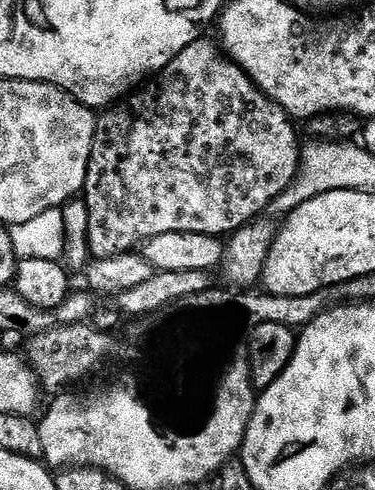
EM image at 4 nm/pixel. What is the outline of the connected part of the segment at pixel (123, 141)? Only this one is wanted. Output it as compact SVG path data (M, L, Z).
M200 38L189 46L185 46L185 50L181 50L181 54L177 54L169 61L163 67L162 72L148 79L142 87L132 91L126 98L110 105L96 119L95 137L91 143L91 157L87 163L87 177L81 193L81 200L87 203L87 248L92 252L95 260L130 253L146 244L147 241L157 238L157 234L192 232L206 236L226 237L238 228L244 228L250 220L256 219L262 213L259 211L266 204L273 203L278 196L280 199L291 187L295 177L299 175L301 143L299 144L298 138L295 137L295 128L291 125L292 117L279 104L259 91L251 77L234 60L224 55L218 43L215 44L210 44L206 38Z

